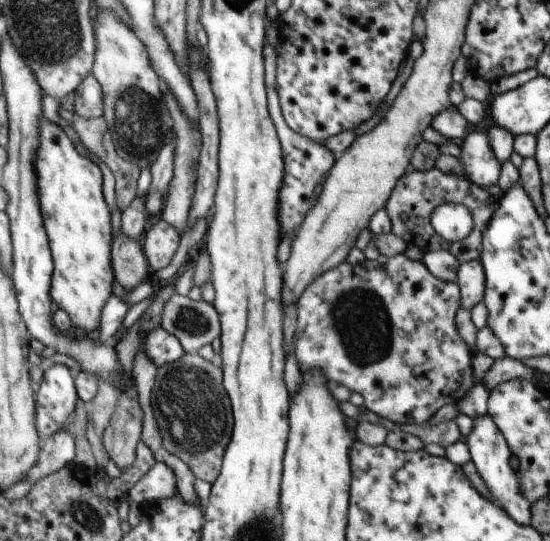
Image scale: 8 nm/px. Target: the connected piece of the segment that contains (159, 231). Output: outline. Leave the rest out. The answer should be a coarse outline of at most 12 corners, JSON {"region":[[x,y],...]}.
{"region":[[159,217],[141,237],[155,271],[170,264],[180,246],[174,226]]}

